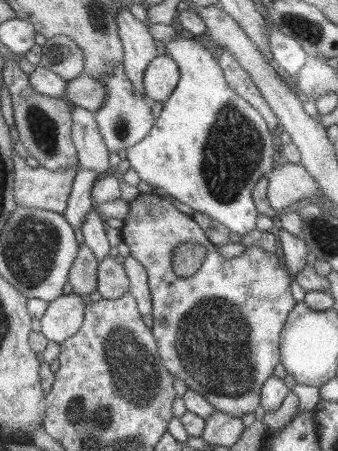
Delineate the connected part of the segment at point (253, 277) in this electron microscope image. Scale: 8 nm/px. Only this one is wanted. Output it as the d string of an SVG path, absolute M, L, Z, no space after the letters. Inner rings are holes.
M143 187L138 197L130 202L129 212L122 221L122 241L130 247L130 255L141 263L148 275L152 297L152 334L167 371L183 380L187 388L199 393L215 410L237 418L255 413L261 402L264 381L272 376L273 369L280 363L281 331L288 313L296 304L290 290L292 276L289 276L286 266L279 264L275 253L256 245L246 247L241 256L221 256L189 211L151 188ZM189 241L205 249L204 263L191 277L179 277L172 268L172 255L180 243Z

